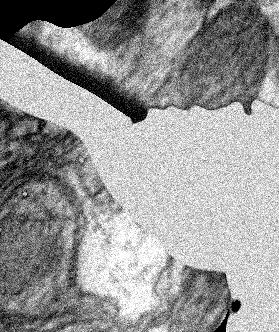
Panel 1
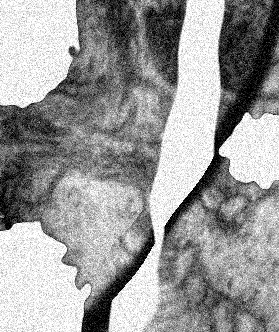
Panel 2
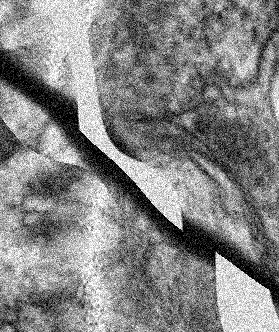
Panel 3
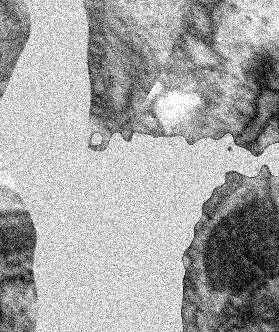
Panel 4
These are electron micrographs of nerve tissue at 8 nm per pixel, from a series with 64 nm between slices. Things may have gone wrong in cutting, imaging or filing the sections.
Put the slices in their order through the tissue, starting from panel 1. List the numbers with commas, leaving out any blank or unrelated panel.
1, 3, 4, 2

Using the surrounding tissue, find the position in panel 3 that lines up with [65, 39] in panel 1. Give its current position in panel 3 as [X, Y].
[10, 176]

